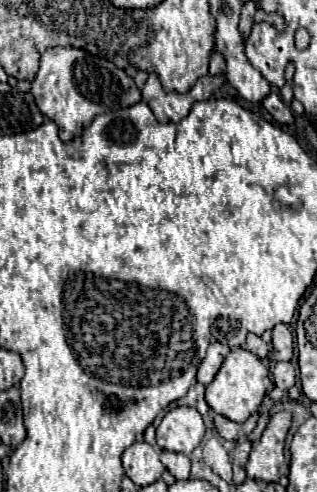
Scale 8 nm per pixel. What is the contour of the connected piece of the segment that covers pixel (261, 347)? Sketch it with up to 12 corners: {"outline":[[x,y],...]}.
{"outline":[[248,335],[246,349],[260,359],[268,357],[268,345],[258,335]]}

